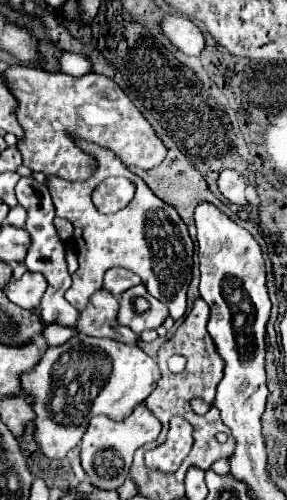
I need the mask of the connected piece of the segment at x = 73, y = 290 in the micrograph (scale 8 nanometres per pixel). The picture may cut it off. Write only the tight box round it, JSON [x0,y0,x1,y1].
[46,135,192,319]

